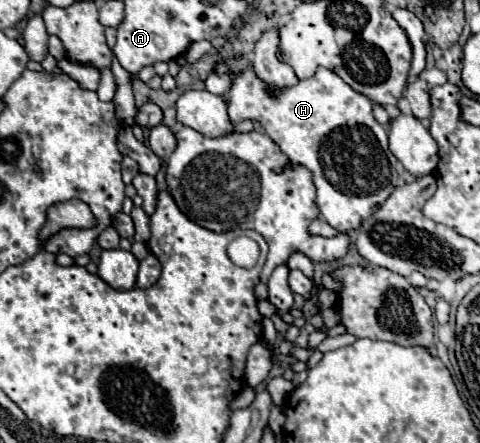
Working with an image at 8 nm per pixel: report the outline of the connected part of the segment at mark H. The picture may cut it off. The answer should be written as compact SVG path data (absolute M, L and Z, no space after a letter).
M234 55L226 61L216 63L216 73L232 75L232 87L224 95L228 105L228 115L232 123L258 121L264 133L282 149L288 163L294 167L306 167L312 171L312 181L316 185L316 205L322 217L346 233L358 229L360 221L366 219L376 207L380 207L388 195L398 185L398 159L388 151L386 129L372 115L372 101L354 91L346 81L342 81L334 71L320 67L310 79L302 79L294 87L282 87L270 91L270 85L260 79L246 55Z

